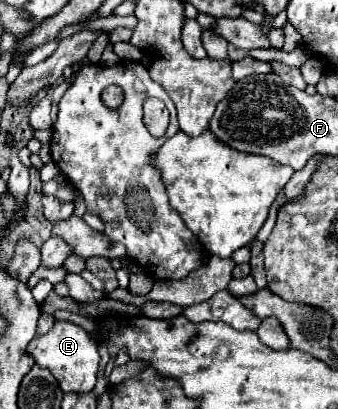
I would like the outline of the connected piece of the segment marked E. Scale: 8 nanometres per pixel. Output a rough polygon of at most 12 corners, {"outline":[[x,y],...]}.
{"outline":[[71,321],[31,339],[27,353],[63,393],[87,393],[97,341]]}

